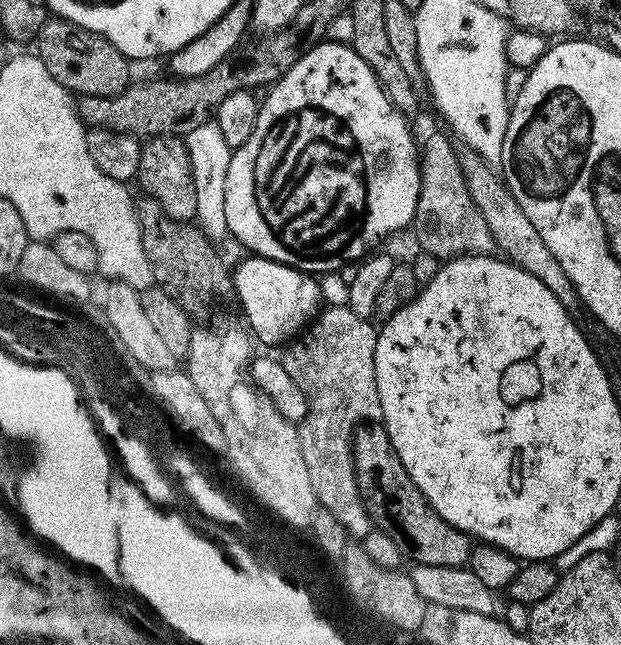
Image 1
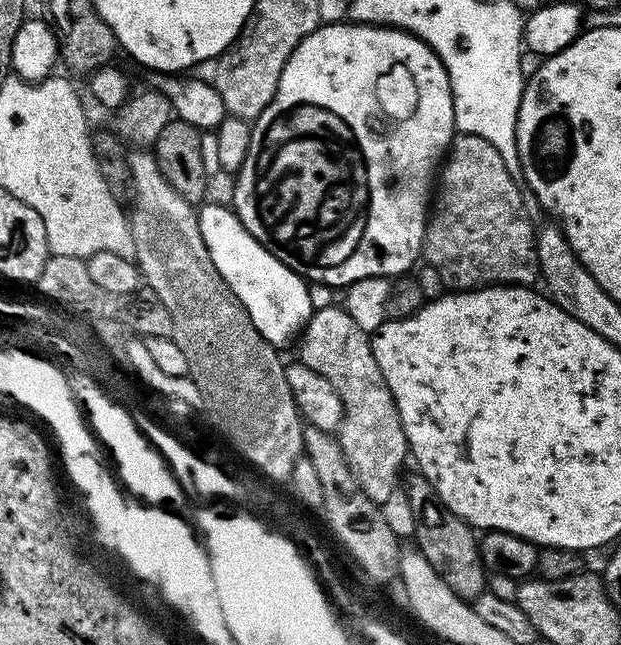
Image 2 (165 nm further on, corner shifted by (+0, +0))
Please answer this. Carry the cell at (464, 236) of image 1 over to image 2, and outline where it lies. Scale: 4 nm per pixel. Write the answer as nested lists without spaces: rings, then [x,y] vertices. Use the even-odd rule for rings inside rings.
[[[465,132],[453,135],[446,159],[438,172],[438,187],[434,192],[434,203],[424,230],[422,249],[427,267],[438,270],[445,289],[470,292],[474,288],[486,288],[493,284],[532,286],[540,280],[537,229],[532,228],[528,208],[524,205],[525,193],[522,188],[520,193],[519,187],[521,185],[517,177],[506,170],[502,154],[498,154],[498,150],[494,150],[494,146],[486,142],[486,138],[478,138],[478,134]]]

